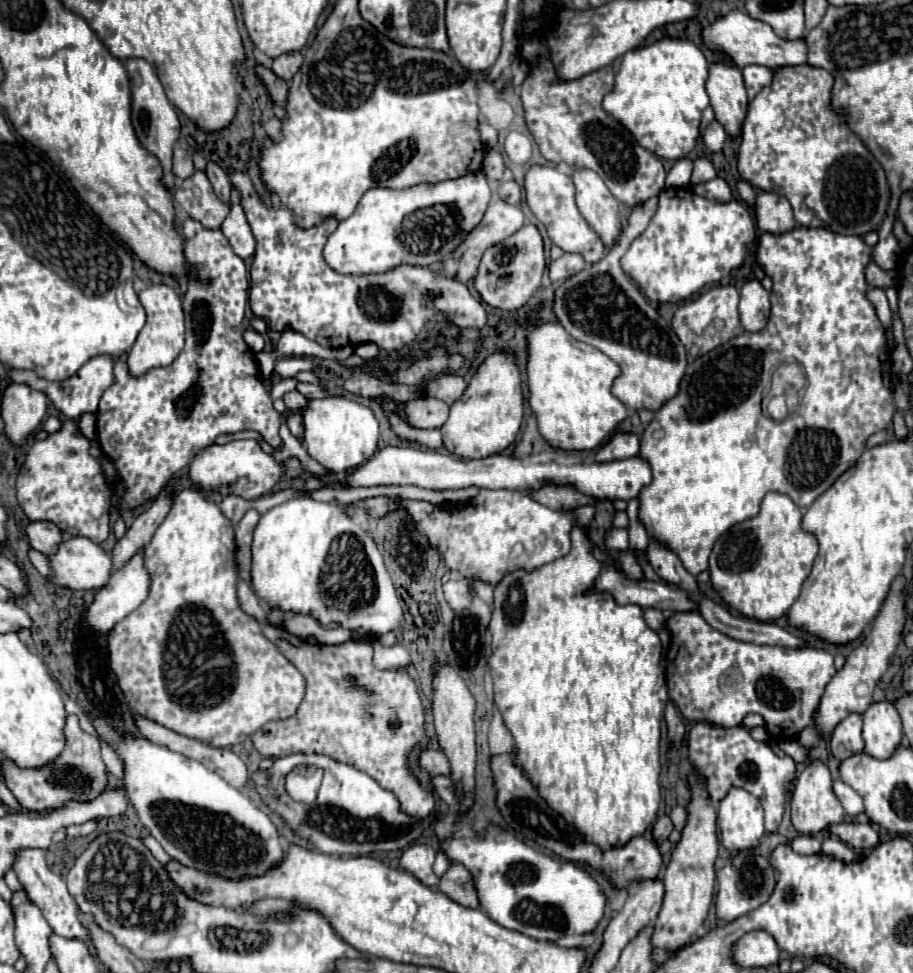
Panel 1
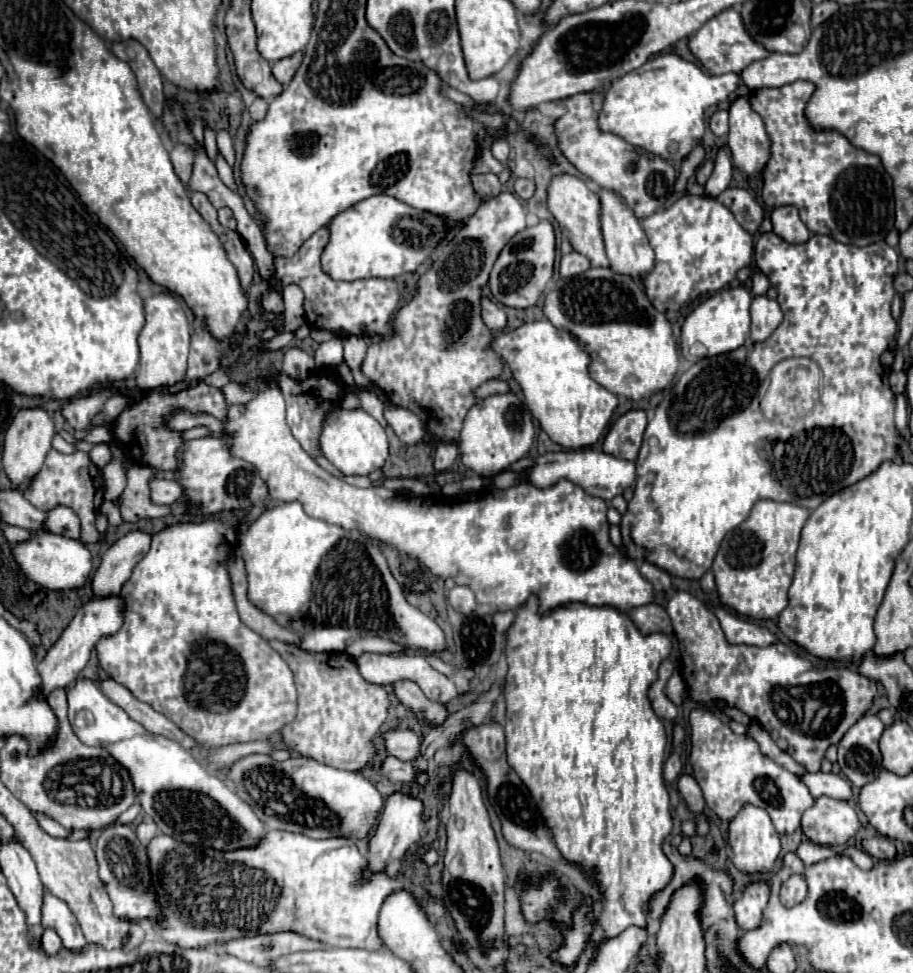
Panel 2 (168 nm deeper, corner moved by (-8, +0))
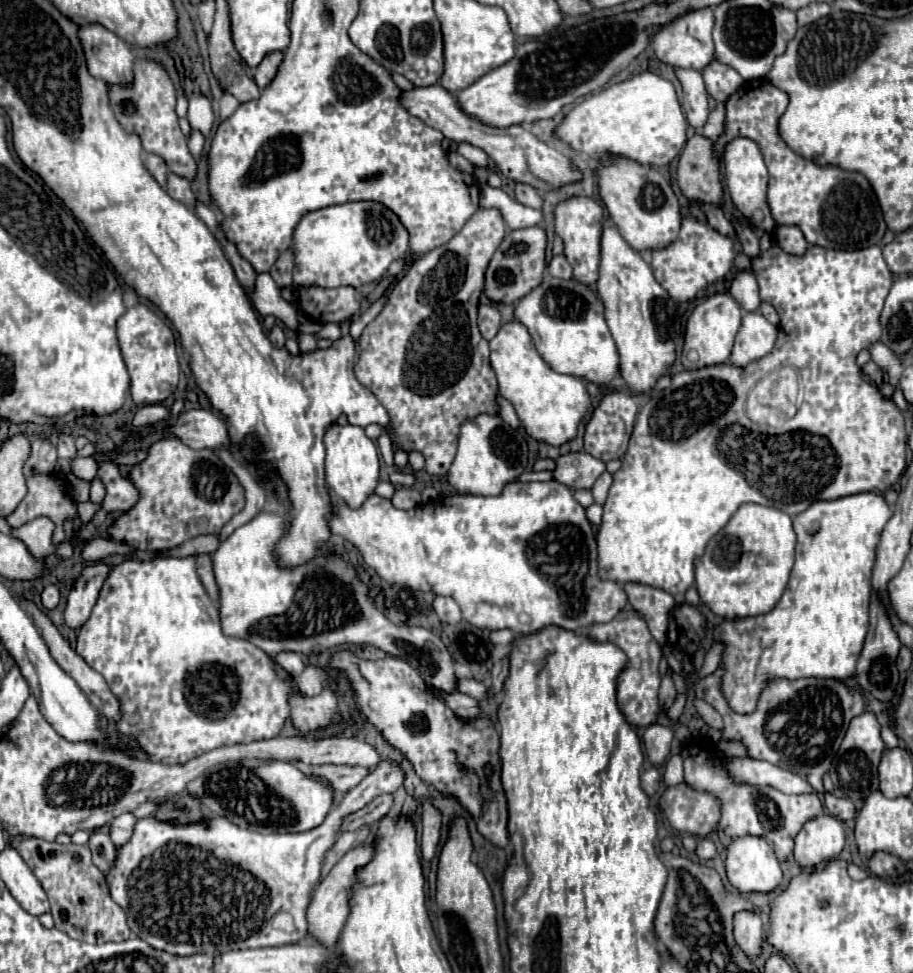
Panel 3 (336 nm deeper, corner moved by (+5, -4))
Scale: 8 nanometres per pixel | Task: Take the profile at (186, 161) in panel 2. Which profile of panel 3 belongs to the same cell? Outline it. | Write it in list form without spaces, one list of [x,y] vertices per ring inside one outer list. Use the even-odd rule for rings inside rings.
[[[145,155],[143,163],[147,167],[147,171],[153,175],[153,179],[165,189],[167,185],[167,165],[159,155]]]

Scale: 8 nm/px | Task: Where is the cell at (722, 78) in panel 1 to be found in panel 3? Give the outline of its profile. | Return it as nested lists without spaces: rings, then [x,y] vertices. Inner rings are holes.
[[[737,137],[737,139],[727,143],[723,159],[725,159],[725,181],[727,181],[727,189],[731,193],[731,199],[733,199],[735,207],[739,209],[739,213],[745,217],[745,221],[751,227],[771,233],[777,223],[773,221],[769,205],[767,205],[769,175],[767,175],[767,167],[765,167],[765,161],[763,161],[763,155],[761,155],[759,147],[751,139]]]

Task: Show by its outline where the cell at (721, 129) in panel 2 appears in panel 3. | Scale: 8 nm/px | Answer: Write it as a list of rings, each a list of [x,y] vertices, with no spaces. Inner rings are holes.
[[[673,67],[673,69],[683,87],[685,117],[693,129],[701,131],[701,127],[707,123],[707,115],[709,115],[709,101],[707,101],[703,75],[697,69],[677,69],[677,67]]]

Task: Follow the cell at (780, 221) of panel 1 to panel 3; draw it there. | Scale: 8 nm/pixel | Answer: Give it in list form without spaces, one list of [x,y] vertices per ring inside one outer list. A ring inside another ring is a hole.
[[[779,225],[775,229],[775,239],[777,245],[791,255],[801,255],[805,253],[805,249],[809,247],[809,243],[805,241],[805,235],[801,233],[799,227],[787,227],[787,225]]]

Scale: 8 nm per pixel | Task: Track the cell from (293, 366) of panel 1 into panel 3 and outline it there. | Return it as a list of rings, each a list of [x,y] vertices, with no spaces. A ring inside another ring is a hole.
[[[477,209],[461,233],[421,255],[411,265],[407,275],[391,289],[381,313],[363,329],[357,341],[359,361],[355,365],[355,377],[373,391],[391,419],[391,425],[381,431],[391,437],[393,451],[419,451],[425,457],[425,471],[429,475],[447,475],[457,451],[461,423],[481,413],[499,415],[497,379],[489,367],[489,343],[481,333],[479,341],[469,339],[477,333],[477,303],[483,293],[485,271],[503,237],[505,221],[501,213],[497,209]]]

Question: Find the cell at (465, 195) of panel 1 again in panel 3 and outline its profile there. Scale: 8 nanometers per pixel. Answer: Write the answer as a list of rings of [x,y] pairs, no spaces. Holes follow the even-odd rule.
[[[355,201],[355,203],[341,203],[323,207],[317,211],[309,211],[301,217],[293,231],[291,243],[295,255],[295,269],[293,269],[293,285],[289,287],[289,297],[297,297],[297,291],[303,287],[345,287],[351,285],[359,289],[365,283],[381,281],[387,273],[387,267],[405,255],[409,249],[409,233],[397,219],[397,215],[381,203],[375,201]]]

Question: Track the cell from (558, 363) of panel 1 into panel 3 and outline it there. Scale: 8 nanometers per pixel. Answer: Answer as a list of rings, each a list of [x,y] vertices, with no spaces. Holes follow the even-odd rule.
[[[517,321],[505,323],[499,329],[497,337],[489,341],[489,345],[489,361],[499,381],[499,393],[515,407],[517,417],[525,427],[527,435],[549,445],[563,445],[571,441],[577,435],[579,421],[591,407],[591,397],[587,393],[585,383],[579,377],[569,377],[553,371],[535,351],[527,329]]]

